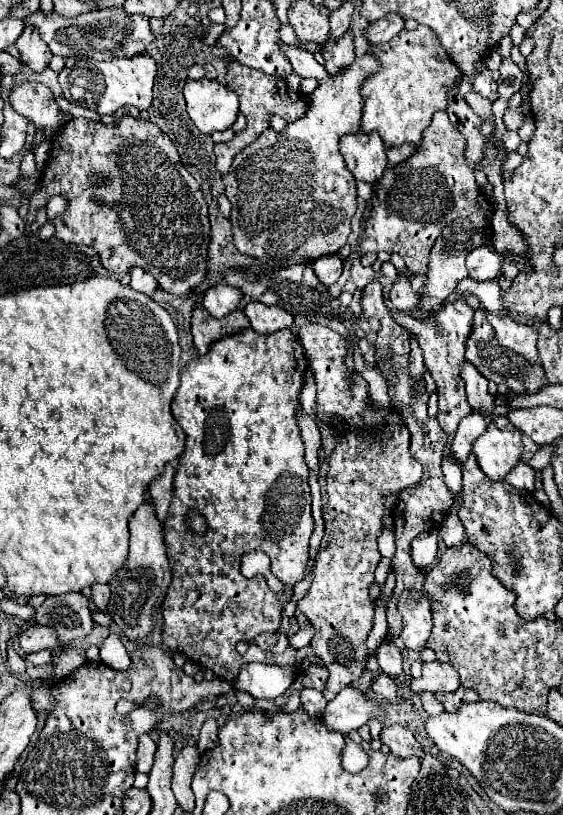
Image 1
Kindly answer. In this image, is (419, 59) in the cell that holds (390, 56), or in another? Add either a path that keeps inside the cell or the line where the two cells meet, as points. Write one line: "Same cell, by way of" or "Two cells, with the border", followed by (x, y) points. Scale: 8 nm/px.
Same cell, by way of (410, 66)

